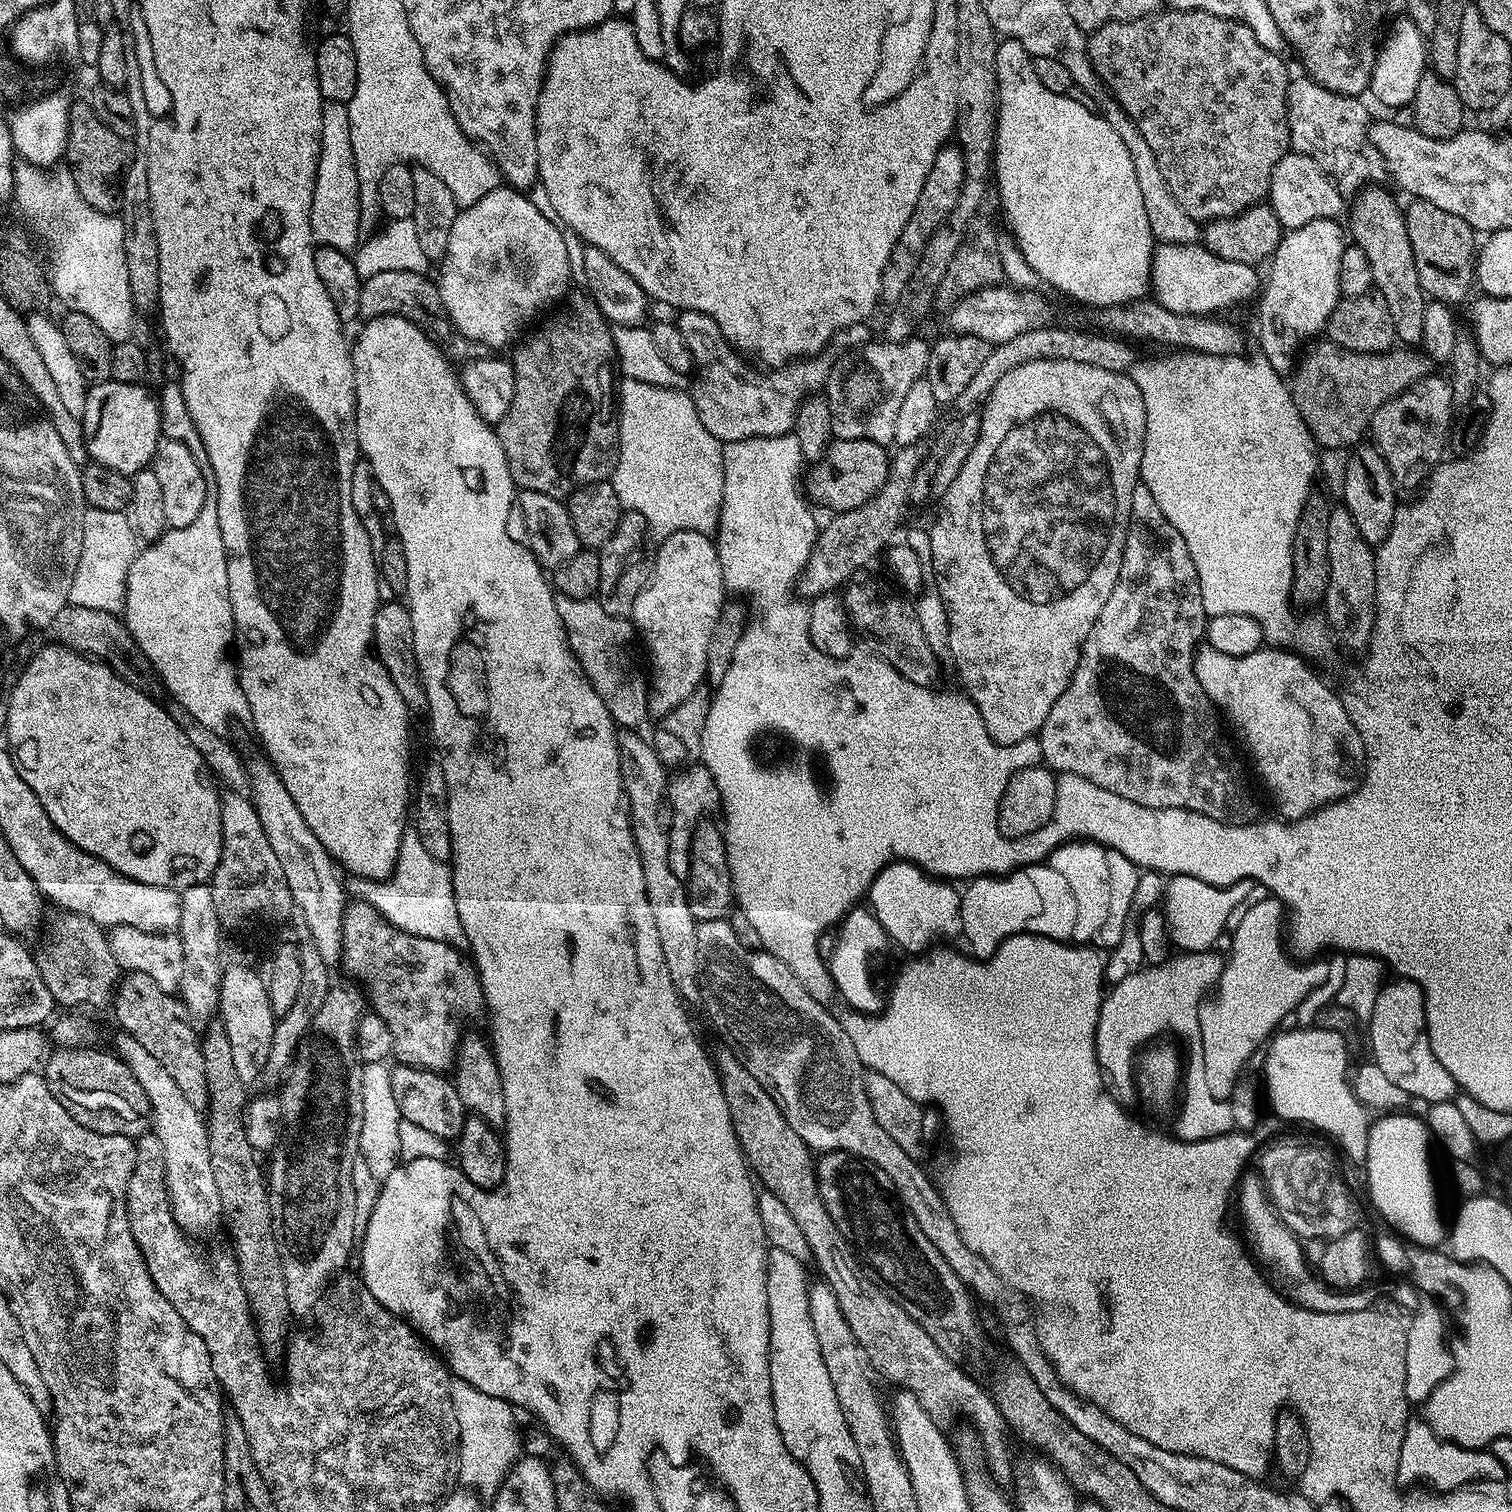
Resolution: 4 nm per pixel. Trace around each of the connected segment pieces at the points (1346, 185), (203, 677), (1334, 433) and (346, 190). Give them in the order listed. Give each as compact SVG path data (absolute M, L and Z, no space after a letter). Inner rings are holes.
M1293 75L1288 81L1288 139L1291 147L1301 152L1303 156L1314 158L1314 162L1318 162L1318 166L1322 166L1332 177L1333 184L1345 197L1355 196L1369 182L1383 181L1386 176L1386 165L1368 136L1370 119L1368 120L1368 108L1363 104L1365 101L1355 96L1331 92L1314 82L1311 76L1299 75Z
M209 494L198 518L190 526L168 528L159 539L141 551L128 571L128 589L124 595L122 619L135 647L156 667L168 692L197 720L201 729L227 733L231 720L249 715L246 694L240 688L238 664L234 659L236 623L228 606L228 555L218 526L218 502Z
M1331 342L1323 343L1317 348L1310 349L1304 357L1301 355L1300 365L1297 366L1292 380L1290 376L1290 391L1294 406L1313 440L1321 449L1348 447L1351 449L1359 445L1371 429L1374 414L1378 414L1380 407L1400 392L1405 392L1411 384L1424 379L1434 367L1431 356L1408 346L1396 346L1386 352L1351 352L1348 348L1340 348Z
M325 103L322 110L322 130L318 135L318 161L315 190L310 206L312 239L325 248L337 248L351 253L360 236L360 200L354 146L350 146L350 118L347 104ZM357 239L357 240L356 240Z

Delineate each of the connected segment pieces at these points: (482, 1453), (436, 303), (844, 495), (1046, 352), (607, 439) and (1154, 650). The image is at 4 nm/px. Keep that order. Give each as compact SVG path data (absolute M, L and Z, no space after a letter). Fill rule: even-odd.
M453 1379L450 1398L454 1402L454 1418L458 1418L458 1434L460 1435L460 1466L459 1475L465 1480L465 1485L492 1484L499 1485L503 1475L517 1459L516 1447L520 1440L516 1437L516 1416L513 1405L507 1404L502 1398L494 1398L490 1394L482 1394L474 1386L464 1380Z
M412 271L380 272L363 279L359 294L359 317L369 320L374 317L398 316L418 324L445 357L456 364L489 357L490 348L478 340L469 340L455 330L443 306L437 283L425 273Z
M833 439L827 453L827 462L816 462L807 469L802 480L802 488L807 499L813 505L821 504L829 508L829 513L849 512L862 506L886 482L890 463L889 449L883 444L875 444L869 440L837 440Z
M1049 326L1047 328L1035 328L1026 334L1018 334L1018 338L1010 338L1010 342L1002 342L995 346L989 347L986 354L986 362L982 362L981 368L974 374L974 378L970 378L966 390L962 390L962 394L958 394L955 402L957 409L972 410L977 406L983 405L987 400L990 390L994 388L998 382L998 378L1002 378L1002 374L1006 374L1010 370L1014 370L1019 364L1025 364L1031 360L1073 360L1074 362L1084 362L1090 366L1098 366L1102 370L1114 370L1115 372L1127 373L1132 365L1137 363L1138 356L1135 356L1130 349L1127 348L1127 343L1121 339L1111 338L1106 334L1096 334L1100 336L1091 336L1088 332L1071 332L1068 328L1056 328L1057 326Z
M591 296L567 297L564 309L545 328L532 332L510 356L514 374L512 404L494 431L506 454L512 483L525 492L567 498L586 484L607 481L616 469L620 447L618 404L614 399L612 370L617 359L612 328Z
M1143 482L1137 483L1134 498L1130 502L1128 533L1124 543L1118 582L1114 586L1110 598L1106 598L1106 606L1102 606L1102 614L1098 618L1098 622L1094 622L1086 642L1080 647L1078 666L1074 670L1071 682L1058 698L1058 702L1054 702L1046 722L1040 727L1038 739L1043 763L1056 774L1061 772L1078 774L1078 778L1086 778L1086 782L1094 782L1094 786L1102 786L1102 790L1110 790L1110 794L1118 794L1130 802L1138 802L1138 806L1143 808L1183 809L1185 796L1192 803L1191 811L1197 817L1206 816L1209 821L1213 822L1216 817L1224 816L1224 812L1220 812L1220 792L1224 792L1224 776L1232 776L1232 780L1236 780L1236 763L1241 761L1241 757L1237 753L1232 753L1231 746L1224 741L1224 736L1220 733L1220 724L1216 721L1217 709L1202 690L1202 686L1194 674L1196 649L1205 632L1206 613L1202 606L1202 590L1198 582L1198 570L1190 558L1190 550L1186 550L1186 542L1182 538L1182 534L1178 534L1178 530L1174 530L1174 526L1170 526L1166 514L1162 514L1158 502L1154 502L1154 494L1150 494L1150 490L1146 490ZM1224 764L1232 764L1232 772L1224 772Z

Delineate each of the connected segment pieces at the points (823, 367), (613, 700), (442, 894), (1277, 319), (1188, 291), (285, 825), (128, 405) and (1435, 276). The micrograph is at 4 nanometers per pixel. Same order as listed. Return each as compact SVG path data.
M687 310L677 316L680 317L675 317L674 323L692 356L696 376L696 385L691 385L690 395L702 426L706 426L718 441L789 435L805 394L823 389L828 377L833 375L830 352L826 350L811 357L810 362L801 363L804 364L801 368L788 366L783 370L755 372L740 361L741 353L725 340L714 318Z
M556 596L558 606L558 618L562 618L562 626L566 630L566 638L570 650L576 655L576 661L584 672L585 678L594 686L596 693L602 698L606 710L612 715L617 725L626 730L639 729L639 724L644 719L649 719L647 679L640 680L640 672L632 665L632 636L634 640L634 628L625 617L611 616L602 610L599 599L570 598L569 596Z
M405 831L396 868L387 880L357 879L353 884L356 885L353 888L351 885L351 895L373 904L385 920L398 930L418 938L446 942L457 950L467 949L468 939L458 918L458 906L454 906L454 886L449 865L427 852L416 831Z
M1315 220L1314 222L1306 222L1306 226L1302 226L1301 228L1285 231L1280 237L1280 245L1276 247L1276 252L1271 256L1270 263L1267 265L1267 268L1269 267L1268 280L1266 276L1266 283L1263 285L1262 291L1258 296L1258 301L1260 300L1260 313L1256 316L1256 336L1260 339L1260 348L1258 348L1259 355L1265 356L1265 358L1272 363L1272 367L1277 370L1283 369L1283 364L1286 363L1292 355L1294 355L1293 357L1297 355L1296 347L1298 347L1303 340L1308 340L1311 336L1318 335L1319 332L1321 335L1321 333L1327 329L1328 320L1332 316L1332 311L1336 309L1336 305L1339 304L1342 299L1340 287L1338 286L1338 261L1342 259L1342 250L1346 246L1346 236L1344 240L1344 236L1340 233L1338 225L1339 223L1337 223L1336 220Z
M1203 243L1155 245L1152 254L1152 278L1150 292L1155 303L1174 314L1207 316L1216 314L1219 308L1232 308L1243 300L1257 295L1262 280L1256 277L1257 269L1251 264L1230 262L1218 258Z
M257 754L252 761L247 764L247 787L252 790L250 801L252 808L258 814L258 822L262 822L262 830L266 830L266 838L270 842L270 850L274 850L274 855L278 858L278 866L282 866L282 874L286 874L286 886L290 886L293 905L298 909L298 916L302 921L303 927L310 930L314 938L314 946L318 946L318 951L322 953L322 962L330 966L340 964L340 955L342 954L342 922L344 921L344 909L346 899L346 884L340 881L341 873L338 871L338 865L335 859L314 838L314 830L306 826L306 818L298 814L298 806L294 806L294 798L290 798L286 786L282 786L282 778L274 770L274 766L263 755Z
M114 379L93 383L86 394L86 406L82 423L84 441L88 447L89 457L95 463L106 466L110 470L118 470L122 475L132 478L136 473L149 467L156 447L160 445L160 405L155 395L147 392L144 384L123 384Z
M1413 199L1404 213L1406 230L1410 234L1410 246L1414 250L1414 262L1418 266L1418 282L1425 293L1436 292L1435 299L1456 306L1468 296L1468 287L1474 284L1478 259L1477 233L1458 214L1434 206L1434 202Z

